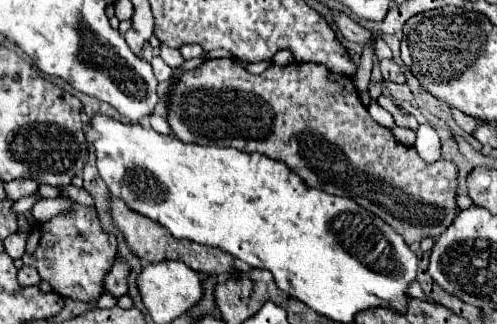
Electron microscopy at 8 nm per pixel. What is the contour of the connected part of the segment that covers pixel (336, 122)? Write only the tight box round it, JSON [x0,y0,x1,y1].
[168,59,458,245]

